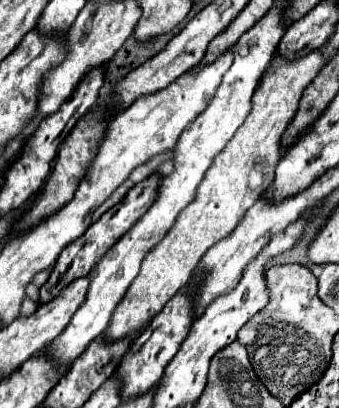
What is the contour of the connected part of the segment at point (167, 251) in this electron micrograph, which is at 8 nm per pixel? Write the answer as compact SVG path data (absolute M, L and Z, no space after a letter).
M313 51L299 61L285 61L277 57L271 71L265 73L261 85L253 95L253 109L241 129L233 135L229 145L215 157L213 165L205 173L201 185L197 187L197 197L193 203L177 215L173 229L161 239L161 243L143 259L141 271L125 293L123 301L113 311L111 323L105 333L113 339L127 337L129 333L149 325L149 321L163 309L163 305L189 281L189 273L197 267L197 261L205 255L209 247L227 237L243 219L249 207L261 197L261 191L275 177L275 167L281 159L279 141L289 121L297 113L299 99L305 87L315 79L323 67L321 51Z

